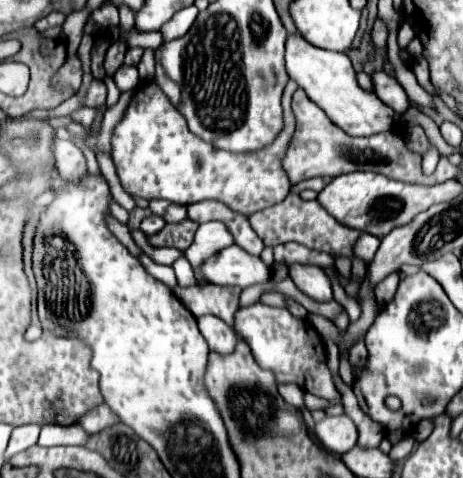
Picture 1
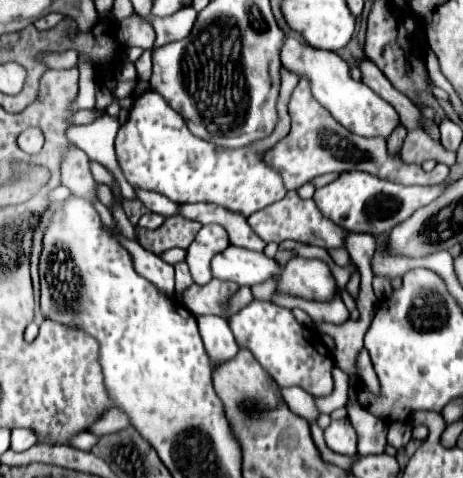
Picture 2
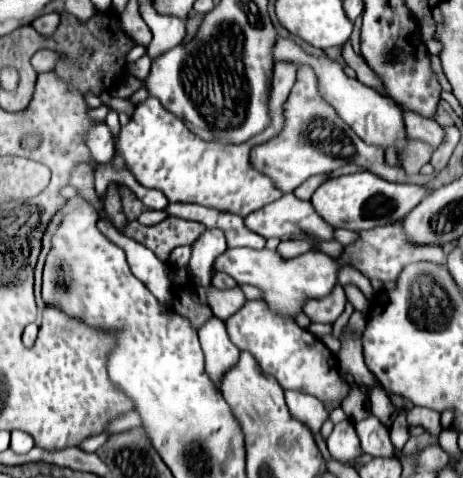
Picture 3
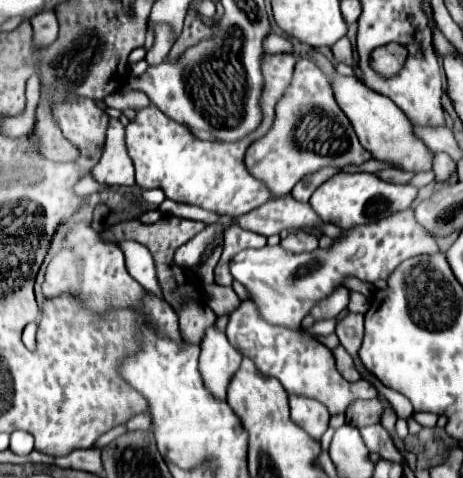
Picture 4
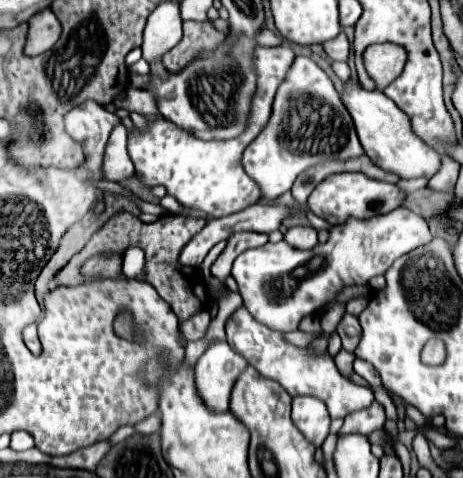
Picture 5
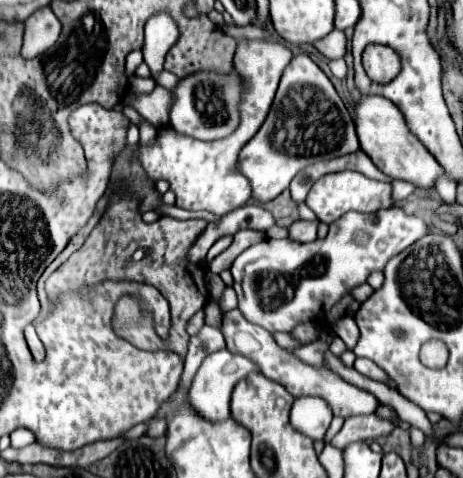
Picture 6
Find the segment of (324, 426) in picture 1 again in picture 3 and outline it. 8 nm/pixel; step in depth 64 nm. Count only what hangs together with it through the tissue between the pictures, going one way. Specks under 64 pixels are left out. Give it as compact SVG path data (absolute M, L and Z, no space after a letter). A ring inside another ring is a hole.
M342 420L340 424L336 424L332 434L326 438L326 442L330 454L340 462L350 462L362 454L360 440L354 432L352 420Z

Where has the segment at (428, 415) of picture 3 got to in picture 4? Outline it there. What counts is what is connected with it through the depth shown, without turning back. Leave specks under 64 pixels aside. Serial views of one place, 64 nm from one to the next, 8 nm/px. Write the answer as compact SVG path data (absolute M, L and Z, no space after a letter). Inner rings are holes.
M414 412L412 418L414 418L418 424L426 426L426 428L436 428L436 420L438 420L438 416L432 414L432 412Z

